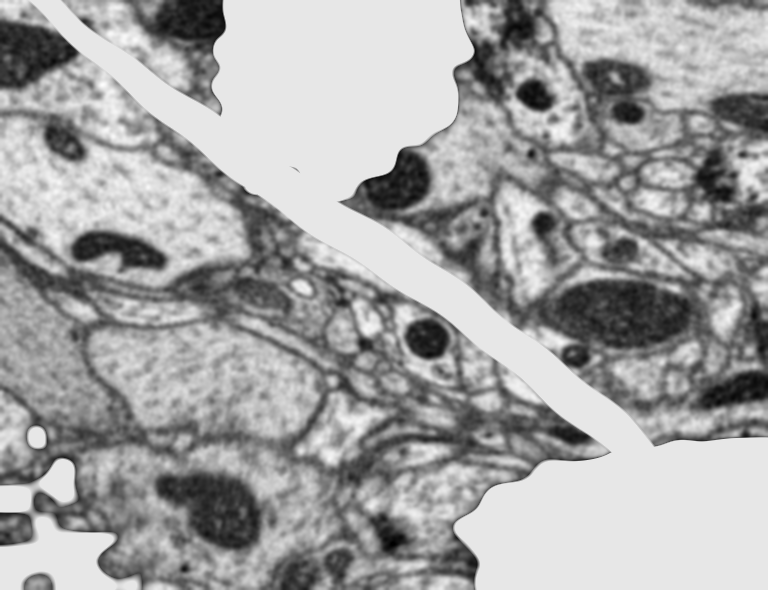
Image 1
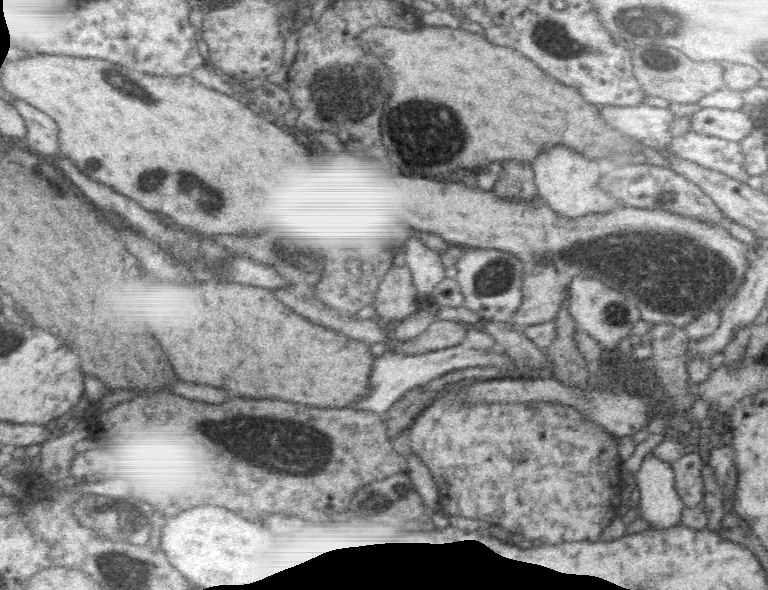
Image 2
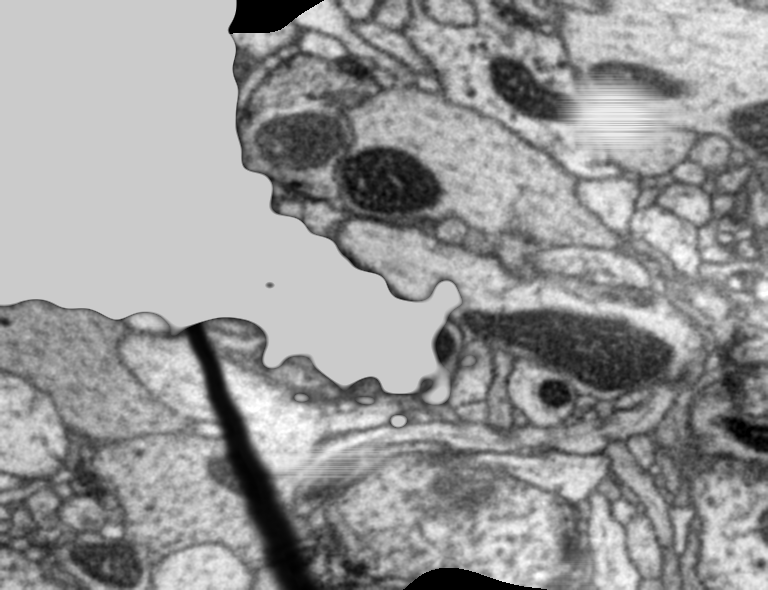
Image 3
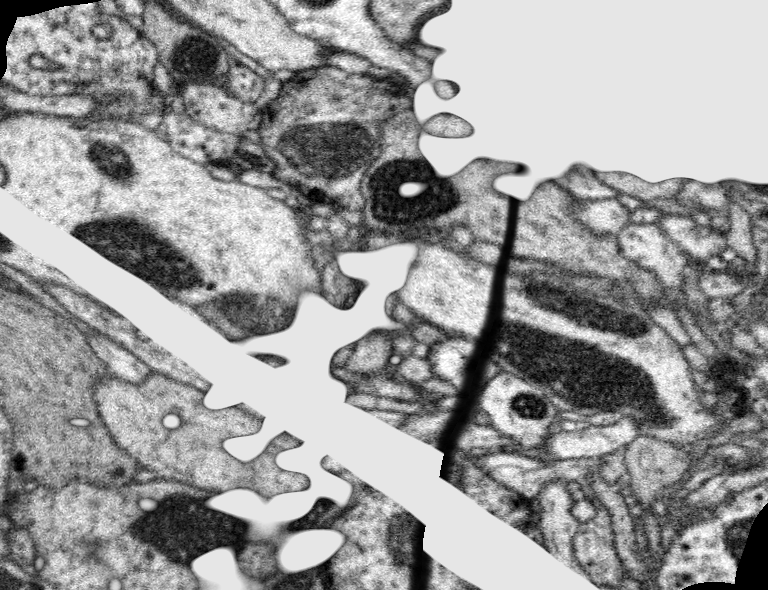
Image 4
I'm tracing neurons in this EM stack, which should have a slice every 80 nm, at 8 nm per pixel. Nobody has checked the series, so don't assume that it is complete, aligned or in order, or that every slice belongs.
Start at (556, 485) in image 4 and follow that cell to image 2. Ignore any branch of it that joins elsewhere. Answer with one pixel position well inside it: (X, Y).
(660, 505)

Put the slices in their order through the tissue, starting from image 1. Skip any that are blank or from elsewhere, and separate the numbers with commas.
1, 2, 3, 4

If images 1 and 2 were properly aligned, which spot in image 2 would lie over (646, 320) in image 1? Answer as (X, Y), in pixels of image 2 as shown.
(680, 279)

